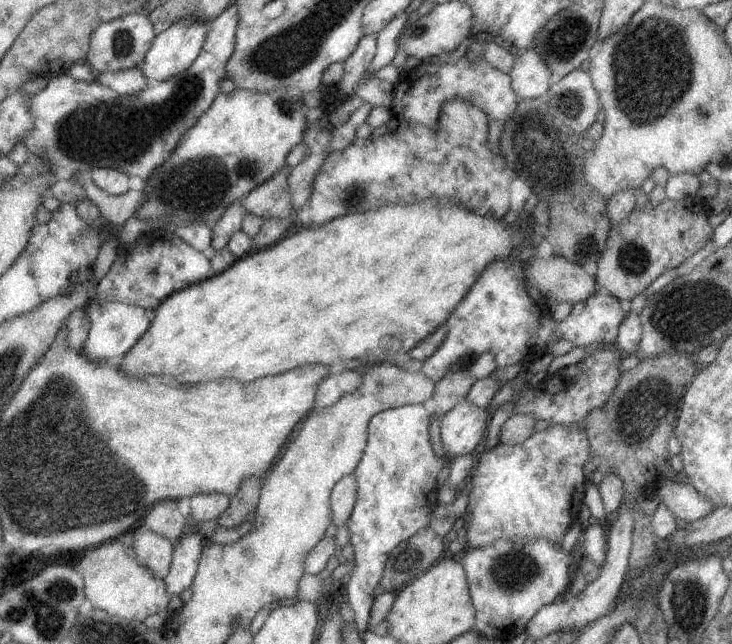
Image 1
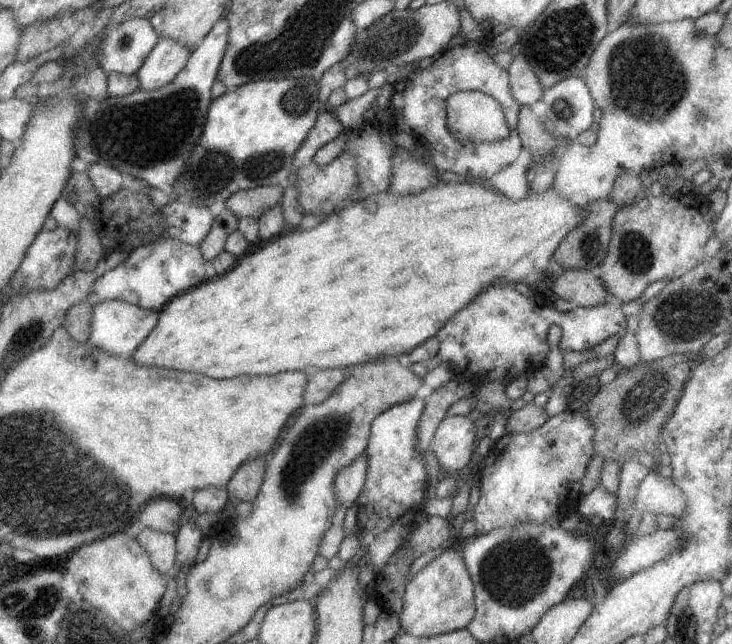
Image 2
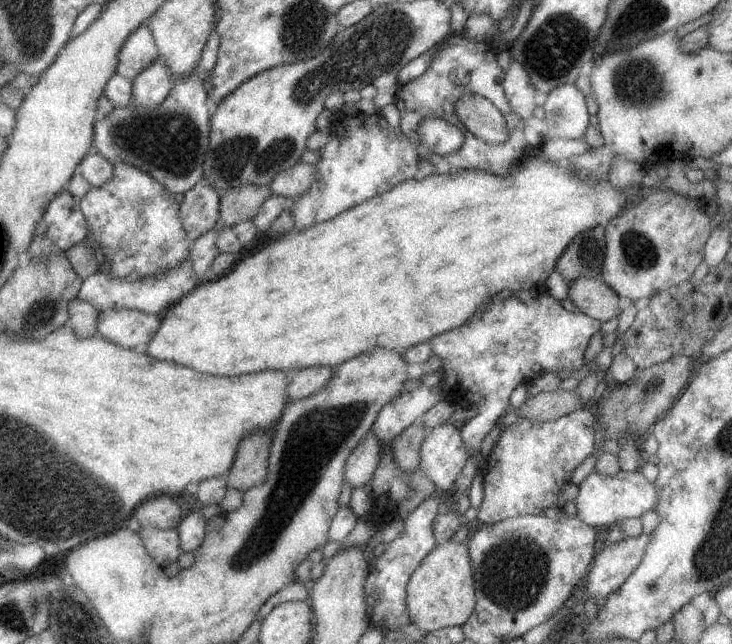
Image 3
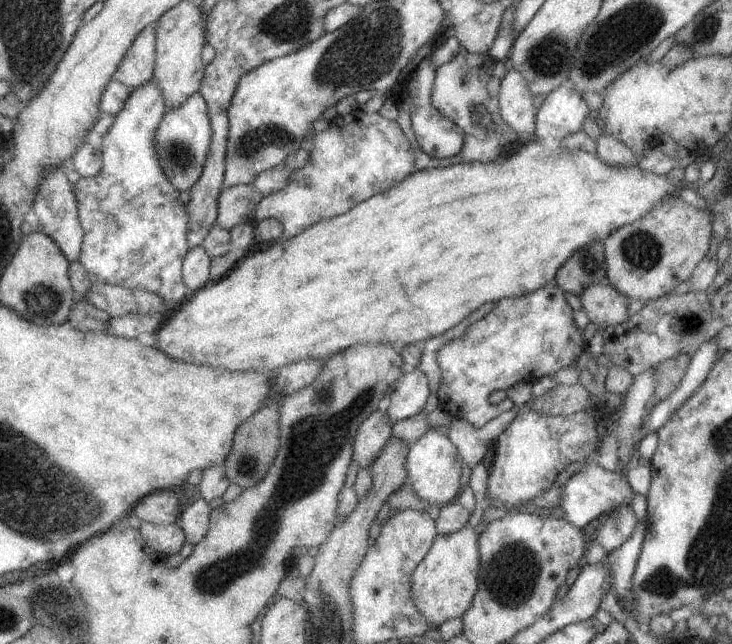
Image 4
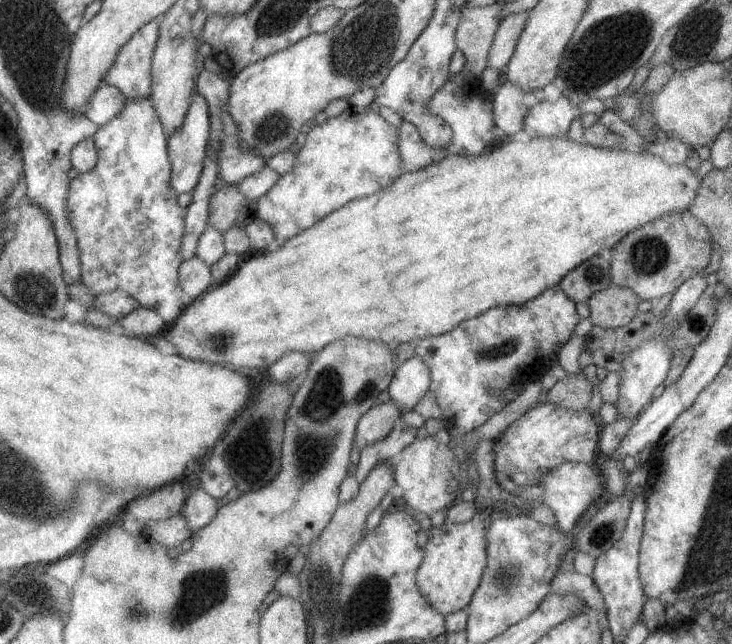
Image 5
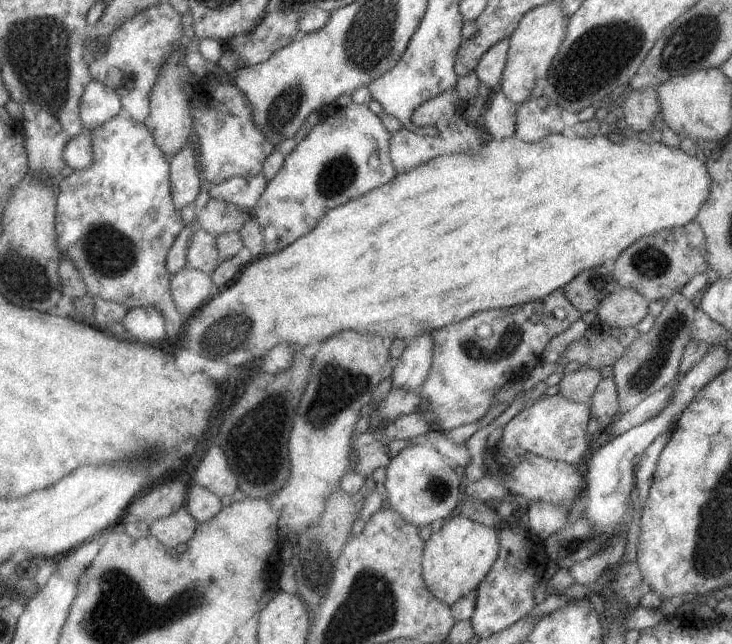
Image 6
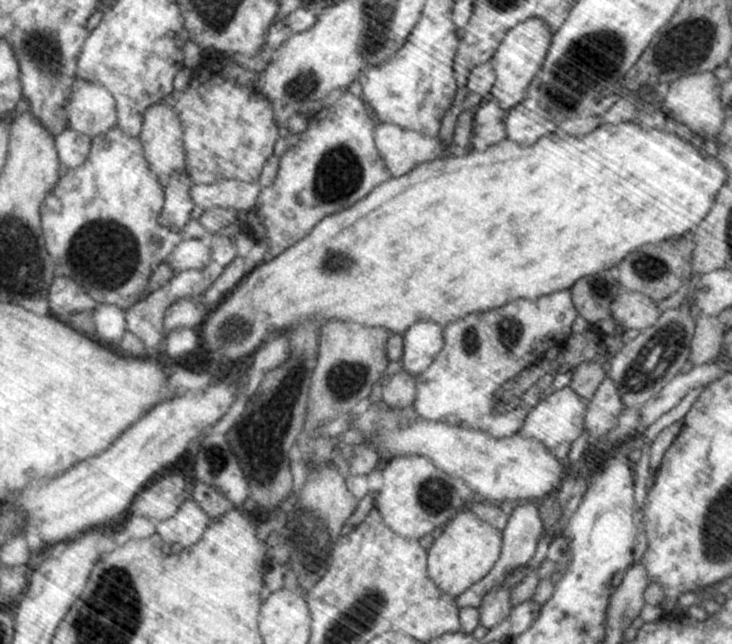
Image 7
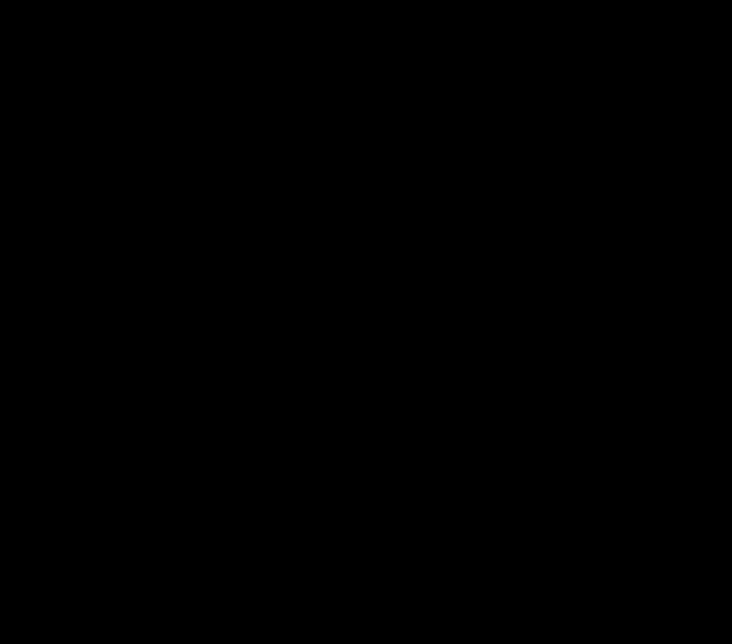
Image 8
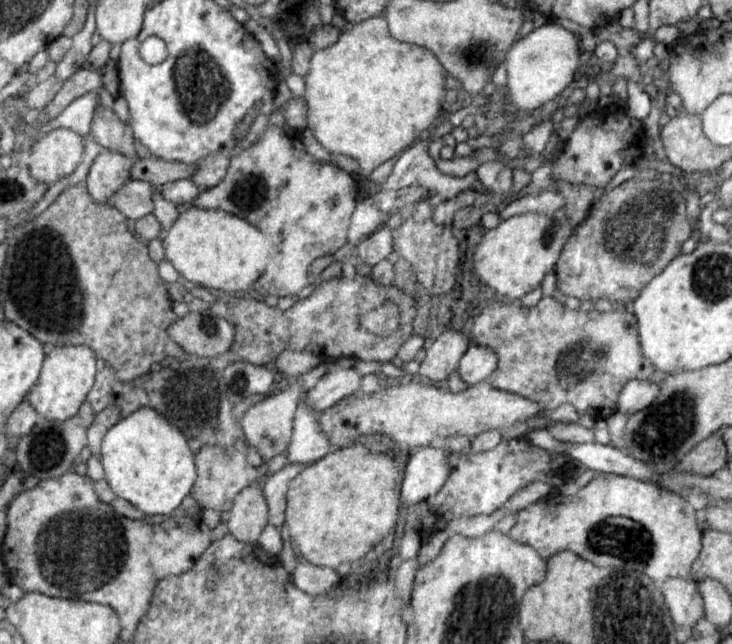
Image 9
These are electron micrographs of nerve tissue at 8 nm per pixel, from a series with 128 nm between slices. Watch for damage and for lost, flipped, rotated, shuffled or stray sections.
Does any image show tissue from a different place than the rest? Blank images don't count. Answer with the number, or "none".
9

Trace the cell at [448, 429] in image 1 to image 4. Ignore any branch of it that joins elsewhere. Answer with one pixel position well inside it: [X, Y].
[434, 466]

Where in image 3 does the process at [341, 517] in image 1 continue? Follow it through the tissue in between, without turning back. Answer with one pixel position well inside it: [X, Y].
[365, 460]

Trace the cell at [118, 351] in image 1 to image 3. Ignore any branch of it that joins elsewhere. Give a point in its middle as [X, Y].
[131, 328]

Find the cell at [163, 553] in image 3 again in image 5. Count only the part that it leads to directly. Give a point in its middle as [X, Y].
[172, 533]

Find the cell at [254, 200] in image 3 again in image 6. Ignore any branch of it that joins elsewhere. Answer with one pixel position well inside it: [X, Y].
[218, 216]

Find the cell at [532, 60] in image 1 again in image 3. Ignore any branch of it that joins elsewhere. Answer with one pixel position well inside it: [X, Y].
[519, 92]

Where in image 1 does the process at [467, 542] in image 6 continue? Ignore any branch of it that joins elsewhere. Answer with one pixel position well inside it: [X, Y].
[436, 609]

